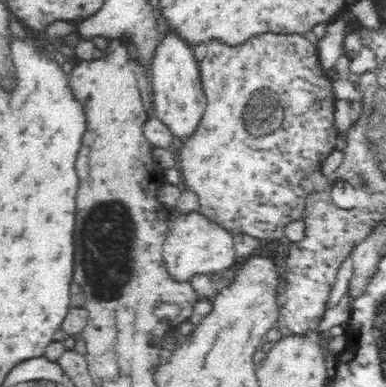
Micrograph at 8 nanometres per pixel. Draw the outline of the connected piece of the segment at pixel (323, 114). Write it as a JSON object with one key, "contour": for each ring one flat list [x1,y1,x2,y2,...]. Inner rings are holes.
{"contour":[[264,33,235,46,218,39,206,44,206,55,198,68,207,107,194,135,190,135,180,149,181,180,188,191,198,196,200,214,232,235,242,233,258,237,260,246,263,246,268,241,284,237,288,222,301,217,306,197,314,192,313,183,304,171,316,171,336,148,339,133,333,116,337,98,332,92,332,79,320,66,316,44,302,34],[282,107,284,113,280,115,284,115,284,121,280,127,274,127,274,119,282,119,274,117],[248,133,268,135,250,137]]}

